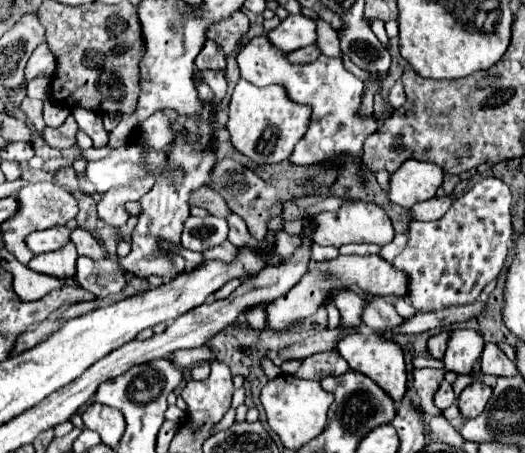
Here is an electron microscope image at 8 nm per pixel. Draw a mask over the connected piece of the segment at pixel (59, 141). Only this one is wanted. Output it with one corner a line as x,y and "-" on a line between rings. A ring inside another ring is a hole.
67,116
67,120
59,128
47,126
43,130
43,138
53,148
69,148
75,142
75,134
77,134
77,122
73,120
73,116

